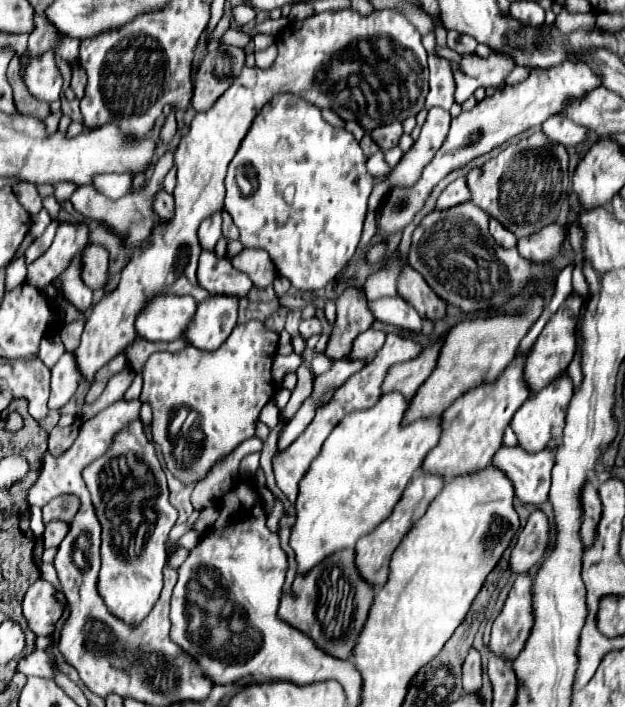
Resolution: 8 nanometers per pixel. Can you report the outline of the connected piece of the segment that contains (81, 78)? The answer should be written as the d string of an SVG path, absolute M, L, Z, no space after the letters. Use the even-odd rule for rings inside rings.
M80 65L72 67L72 79L70 88L75 94L77 100L81 100L85 94L85 87L87 84L87 75Z

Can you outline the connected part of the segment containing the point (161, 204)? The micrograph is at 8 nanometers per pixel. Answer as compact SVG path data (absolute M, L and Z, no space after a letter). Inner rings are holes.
M161 187L155 193L155 197L153 197L153 209L155 209L155 213L157 213L157 217L161 221L165 221L165 219L169 219L173 215L173 195L169 195L165 191L165 187Z

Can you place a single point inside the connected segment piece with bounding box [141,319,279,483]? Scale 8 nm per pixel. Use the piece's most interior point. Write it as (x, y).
(228, 387)

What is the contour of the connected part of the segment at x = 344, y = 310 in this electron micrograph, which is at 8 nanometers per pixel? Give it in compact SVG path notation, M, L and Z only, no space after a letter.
M347 287L337 297L337 319L325 355L333 359L343 359L349 353L353 339L371 327L371 323L365 323L367 313L369 311L367 311L365 289Z

